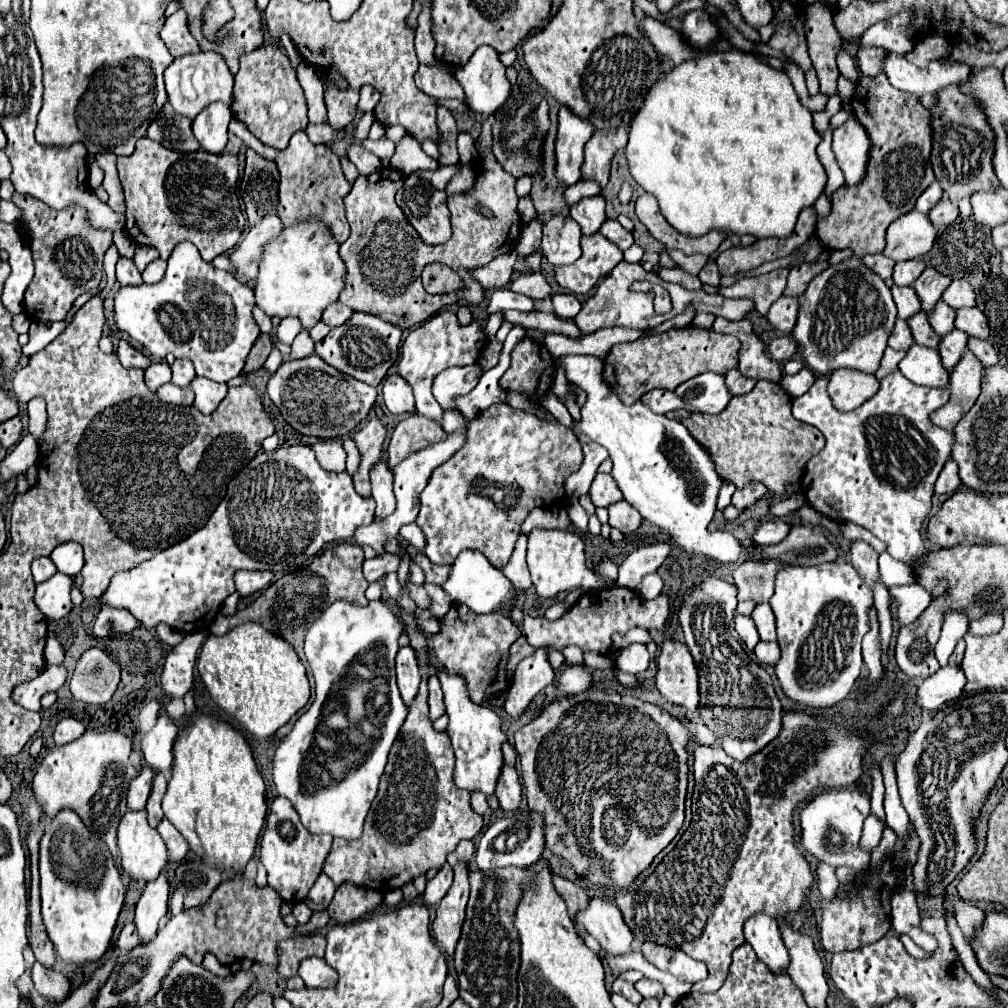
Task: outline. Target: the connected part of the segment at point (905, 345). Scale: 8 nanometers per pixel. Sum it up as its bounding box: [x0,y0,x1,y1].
[888,318,914,352]

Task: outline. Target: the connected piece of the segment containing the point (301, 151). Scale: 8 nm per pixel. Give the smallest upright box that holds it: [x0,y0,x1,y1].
[230,120,352,244]

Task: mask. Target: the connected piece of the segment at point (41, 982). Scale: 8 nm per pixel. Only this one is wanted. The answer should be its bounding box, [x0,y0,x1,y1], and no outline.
[32,962,70,1002]

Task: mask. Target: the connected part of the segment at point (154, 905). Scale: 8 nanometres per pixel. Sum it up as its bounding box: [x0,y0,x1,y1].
[134,872,170,940]

